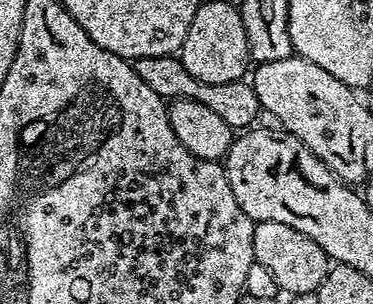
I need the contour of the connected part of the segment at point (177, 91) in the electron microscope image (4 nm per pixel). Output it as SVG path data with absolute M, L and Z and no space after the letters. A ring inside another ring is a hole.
M168 54L167 56L143 56L133 62L135 72L156 92L160 98L172 100L174 98L190 98L197 100L199 104L207 104L211 112L219 112L223 120L234 132L244 131L252 127L257 114L262 113L259 100L255 96L252 85L248 81L232 82L231 84L203 84L183 68L180 57Z

